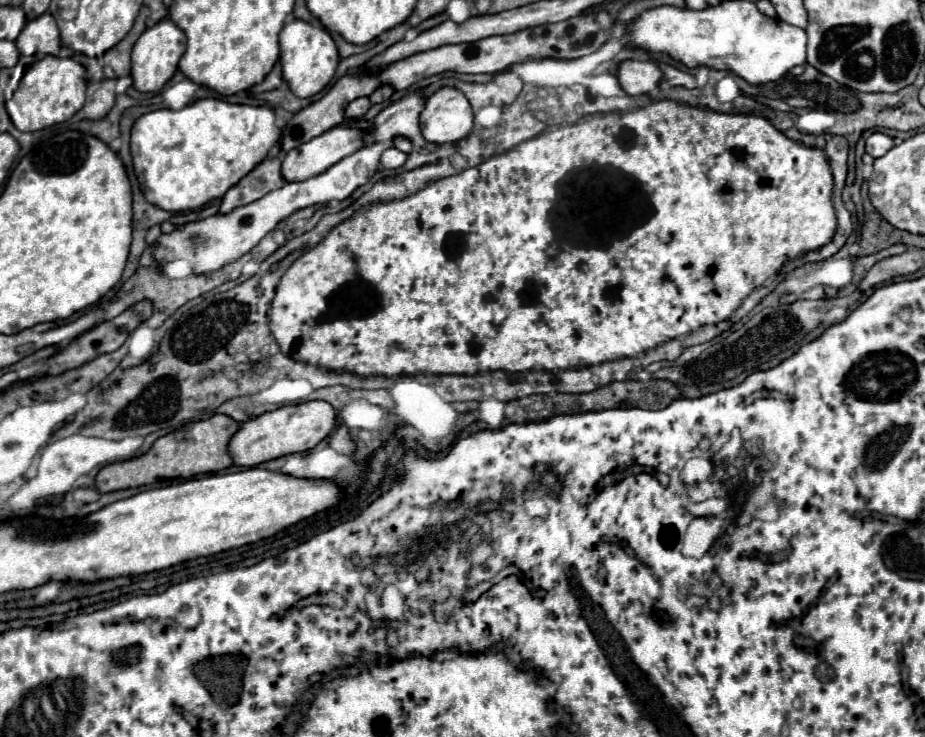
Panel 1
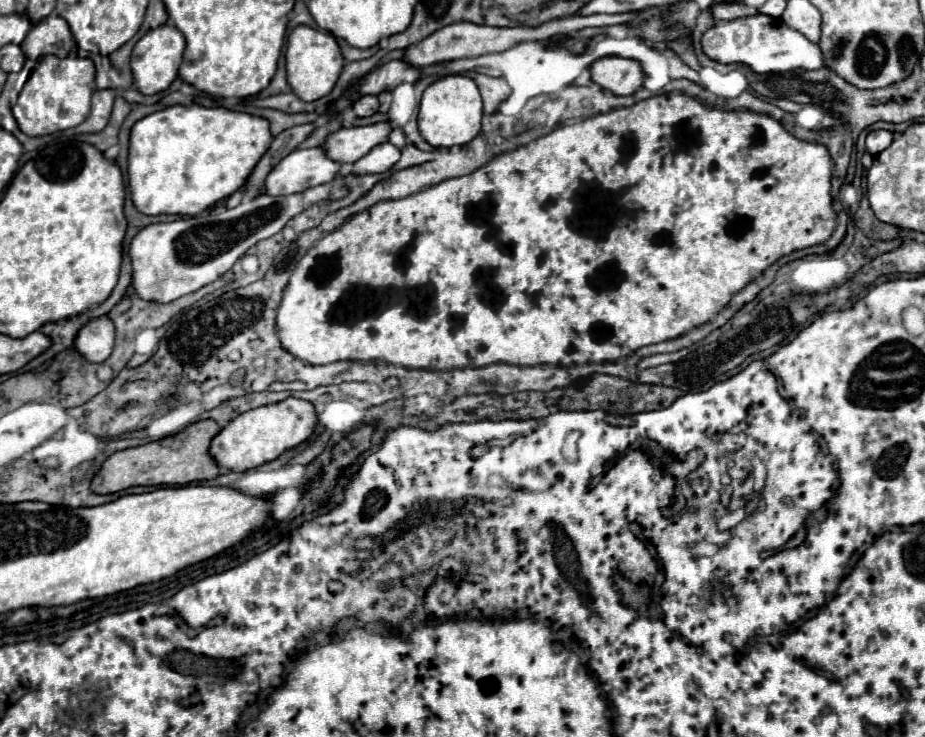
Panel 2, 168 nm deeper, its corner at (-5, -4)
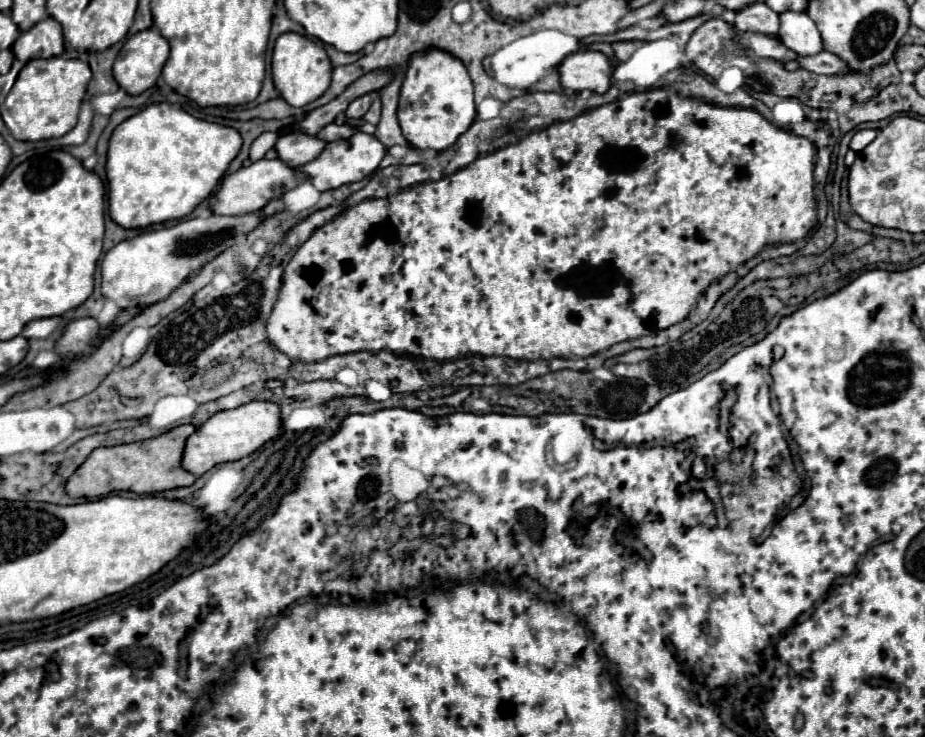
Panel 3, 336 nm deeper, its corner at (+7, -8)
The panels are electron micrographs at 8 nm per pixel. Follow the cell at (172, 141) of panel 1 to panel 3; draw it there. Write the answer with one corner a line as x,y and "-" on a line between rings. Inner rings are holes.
151,104
139,114
121,122
107,152
107,180
109,180
109,214
123,228
145,228
167,220
181,220
189,216
219,186
229,164
241,150
241,134
235,128
217,122
199,120
175,104

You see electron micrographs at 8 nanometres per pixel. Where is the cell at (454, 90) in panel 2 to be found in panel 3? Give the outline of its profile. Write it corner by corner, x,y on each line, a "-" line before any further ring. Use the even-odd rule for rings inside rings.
441,50
415,54
409,62
407,76
401,86
397,116
403,136
413,148
433,148
437,152
451,148
457,138
469,130
477,116
473,104
473,82
463,62
457,62
457,58

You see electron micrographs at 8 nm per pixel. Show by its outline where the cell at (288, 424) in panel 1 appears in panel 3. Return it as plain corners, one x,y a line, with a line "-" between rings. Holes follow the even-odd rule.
255,400
233,410
223,410
221,414
213,414
209,422
199,426
195,434
189,436
189,442
185,446
183,466
195,476
203,476
207,470
211,470
217,464
235,462
257,452
265,442
275,438
281,432
281,428
283,428
281,406
275,402

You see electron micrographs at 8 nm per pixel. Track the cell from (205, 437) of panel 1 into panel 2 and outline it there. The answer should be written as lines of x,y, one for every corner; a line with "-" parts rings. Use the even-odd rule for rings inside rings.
199,420
175,436
115,452
101,464
99,472
91,480
91,490
97,494
113,494
131,486
185,486
191,482
211,480
219,476
219,468
209,456
209,444
219,430
221,428
215,420

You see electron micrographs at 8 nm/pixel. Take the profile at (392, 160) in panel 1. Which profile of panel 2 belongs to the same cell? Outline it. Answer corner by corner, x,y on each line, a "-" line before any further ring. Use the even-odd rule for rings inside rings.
381,142
381,146
375,146
373,150
369,150
369,154
353,162
353,174
363,176
363,174
387,172
395,166
399,156
401,156
399,148
395,148
391,142

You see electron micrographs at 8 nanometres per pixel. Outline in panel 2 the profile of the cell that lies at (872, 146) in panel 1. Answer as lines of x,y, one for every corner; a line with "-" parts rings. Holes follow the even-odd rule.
875,130
875,132
869,132
867,134
867,152
869,154
879,154
883,152
893,140
893,134
887,132
887,130

